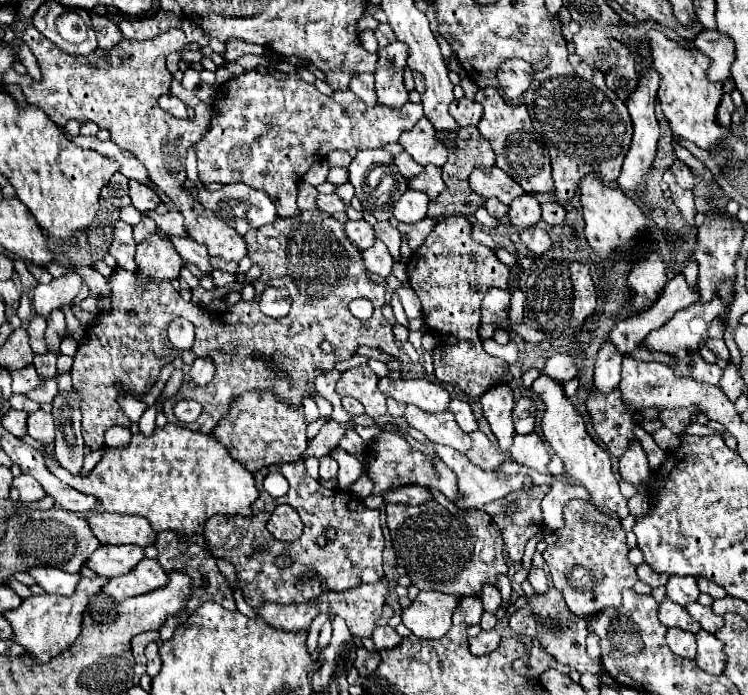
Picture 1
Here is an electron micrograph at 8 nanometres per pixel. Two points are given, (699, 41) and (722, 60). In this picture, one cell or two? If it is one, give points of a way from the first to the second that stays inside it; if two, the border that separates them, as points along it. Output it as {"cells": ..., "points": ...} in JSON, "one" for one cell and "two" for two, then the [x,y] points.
{"cells":"one","points":[[710,52]]}

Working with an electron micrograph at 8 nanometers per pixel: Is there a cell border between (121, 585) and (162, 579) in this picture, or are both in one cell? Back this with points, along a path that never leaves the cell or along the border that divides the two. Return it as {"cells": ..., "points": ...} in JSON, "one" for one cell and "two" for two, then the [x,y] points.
{"cells":"one","points":[[140,580]]}

